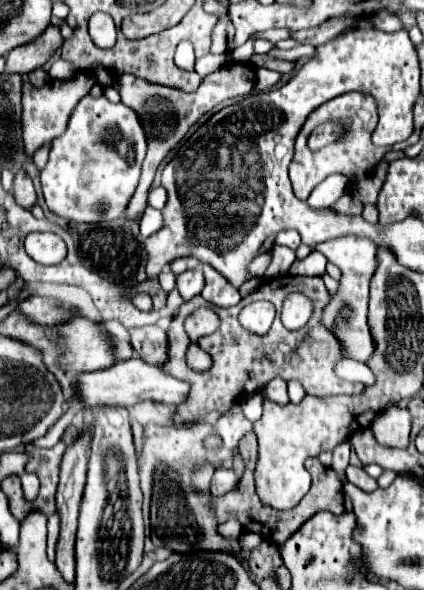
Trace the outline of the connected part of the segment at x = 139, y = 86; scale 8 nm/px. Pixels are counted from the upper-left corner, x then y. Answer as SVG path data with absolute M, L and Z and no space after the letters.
M232 62L230 66L224 66L224 68L208 74L196 92L182 92L182 90L166 88L162 84L144 82L142 78L136 78L134 74L116 74L112 78L112 86L118 88L118 92L122 96L122 104L136 110L136 114L146 130L146 142L148 142L148 152L146 152L146 158L142 164L138 188L132 196L132 202L126 208L128 218L136 218L138 214L144 212L144 208L148 206L146 196L148 196L148 190L152 186L152 180L154 180L154 174L156 174L160 162L184 138L184 134L190 130L190 126L196 124L200 120L200 116L210 112L216 104L220 104L228 98L250 94L254 88L254 80L256 80L256 72L254 72L252 64L240 64L240 62Z

